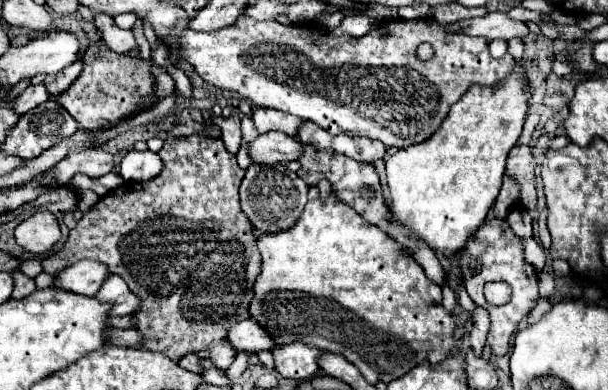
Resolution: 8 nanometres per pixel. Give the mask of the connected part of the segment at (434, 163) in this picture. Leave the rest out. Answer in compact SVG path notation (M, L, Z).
M517 63L515 71L511 71L509 77L501 83L489 87L473 85L449 109L441 127L425 143L399 149L387 159L387 181L391 191L389 207L393 217L411 231L415 231L433 251L443 257L449 253L457 253L467 243L467 239L473 237L499 195L507 155L515 147L527 117L527 101L531 99L531 89L527 83L529 81L525 65Z

